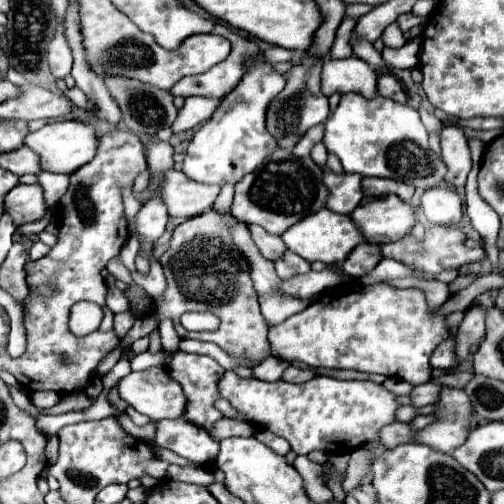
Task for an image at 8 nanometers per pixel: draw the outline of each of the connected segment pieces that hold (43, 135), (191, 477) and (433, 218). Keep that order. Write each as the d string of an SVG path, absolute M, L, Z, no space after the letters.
M74 119L74 121L48 123L40 131L28 133L26 135L26 145L40 155L44 171L50 171L50 173L74 173L76 169L86 165L86 161L90 161L90 157L96 155L98 137L94 133L92 123Z
M170 465L168 467L168 477L174 477L176 481L186 481L186 483L194 483L194 485L212 485L216 479L214 479L214 473L210 471L204 471L202 467L180 467L180 465Z
M448 187L426 189L420 205L426 219L434 225L456 225L462 219L462 199Z

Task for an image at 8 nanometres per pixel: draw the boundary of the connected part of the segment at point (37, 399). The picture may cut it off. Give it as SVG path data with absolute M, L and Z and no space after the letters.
M36 391L30 395L32 403L40 409L50 409L54 407L58 401L60 401L60 395L58 393L50 393L50 391Z

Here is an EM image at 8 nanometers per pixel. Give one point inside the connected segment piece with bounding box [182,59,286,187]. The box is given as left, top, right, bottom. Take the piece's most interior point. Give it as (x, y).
(234, 141)

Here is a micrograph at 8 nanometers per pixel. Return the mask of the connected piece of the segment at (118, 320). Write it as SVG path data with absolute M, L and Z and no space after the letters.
M124 311L124 313L114 315L114 329L116 329L118 337L124 337L132 325L134 325L134 313L132 311Z

